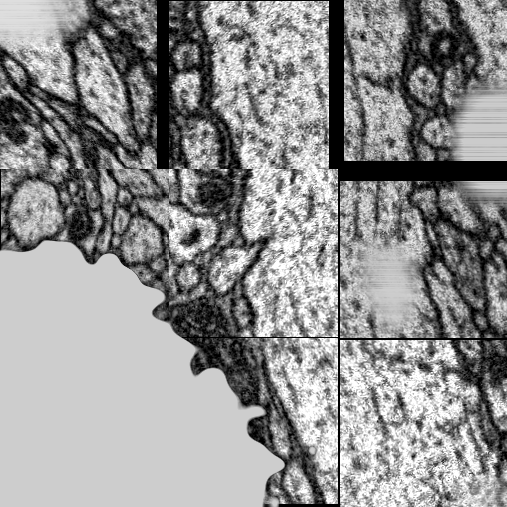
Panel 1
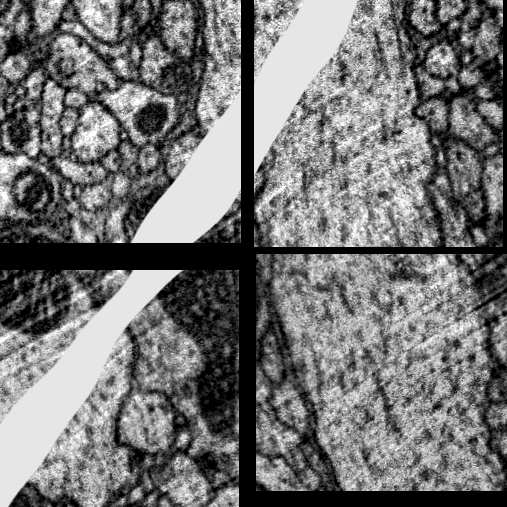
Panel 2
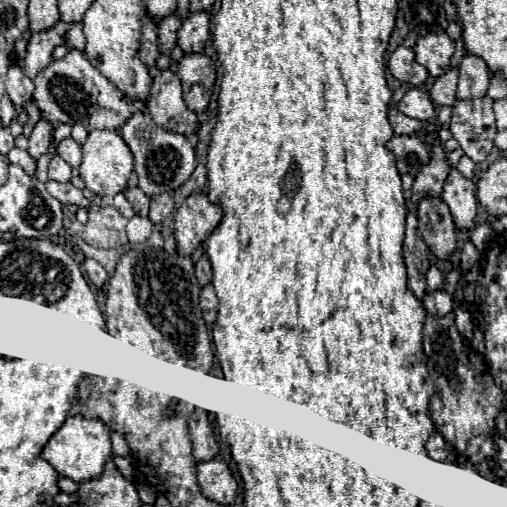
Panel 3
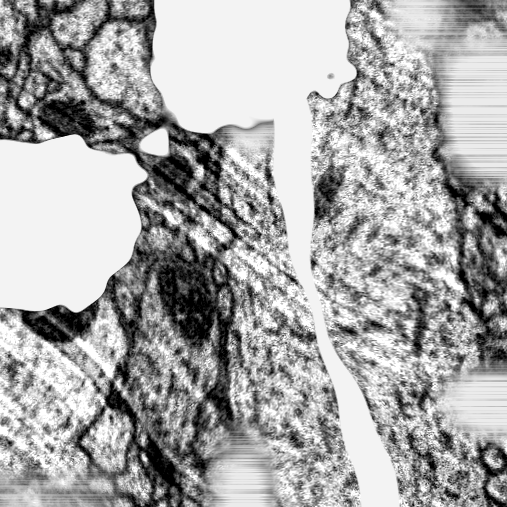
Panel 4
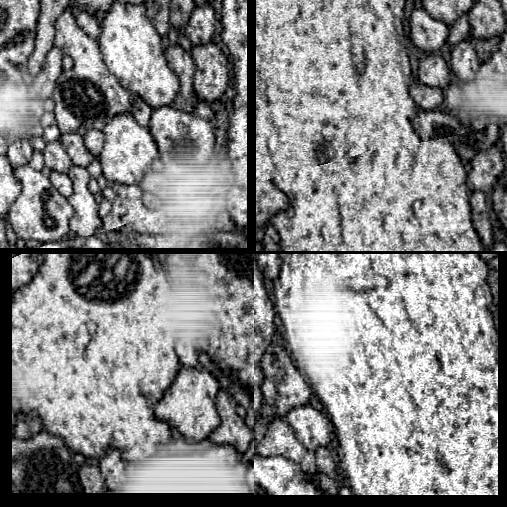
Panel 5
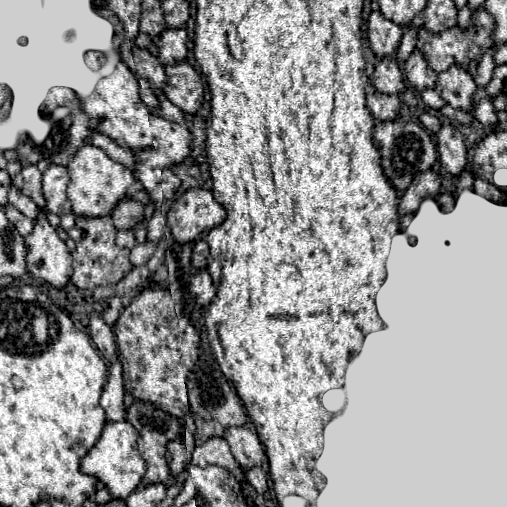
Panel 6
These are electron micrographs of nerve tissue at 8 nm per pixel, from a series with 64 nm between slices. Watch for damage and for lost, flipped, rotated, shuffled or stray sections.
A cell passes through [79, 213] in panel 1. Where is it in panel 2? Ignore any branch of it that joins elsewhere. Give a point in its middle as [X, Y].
[17, 136]

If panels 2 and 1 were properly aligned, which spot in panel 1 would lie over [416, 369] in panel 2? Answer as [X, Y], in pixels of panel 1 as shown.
[420, 452]

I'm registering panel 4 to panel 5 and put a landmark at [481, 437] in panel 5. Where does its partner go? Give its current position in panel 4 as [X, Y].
[460, 497]

